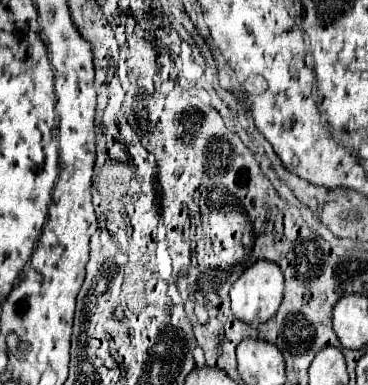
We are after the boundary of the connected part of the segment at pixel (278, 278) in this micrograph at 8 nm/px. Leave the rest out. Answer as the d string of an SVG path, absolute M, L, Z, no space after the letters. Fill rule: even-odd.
M256 260L242 272L242 276L230 288L232 312L238 316L238 320L246 324L262 324L278 312L282 302L282 290L284 290L284 274L278 268L278 264L270 260Z

